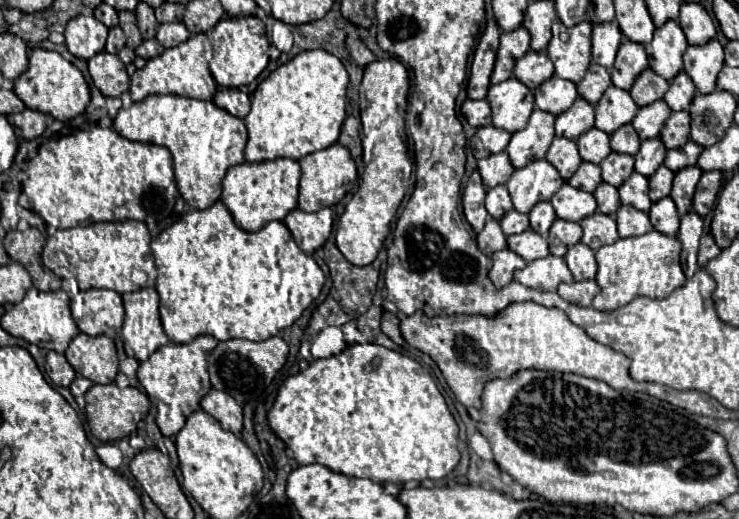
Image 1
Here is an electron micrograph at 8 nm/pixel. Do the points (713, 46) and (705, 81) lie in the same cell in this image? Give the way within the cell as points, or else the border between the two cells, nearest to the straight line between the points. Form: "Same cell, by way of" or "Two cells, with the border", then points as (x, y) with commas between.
Same cell, by way of (706, 62), (704, 77)

